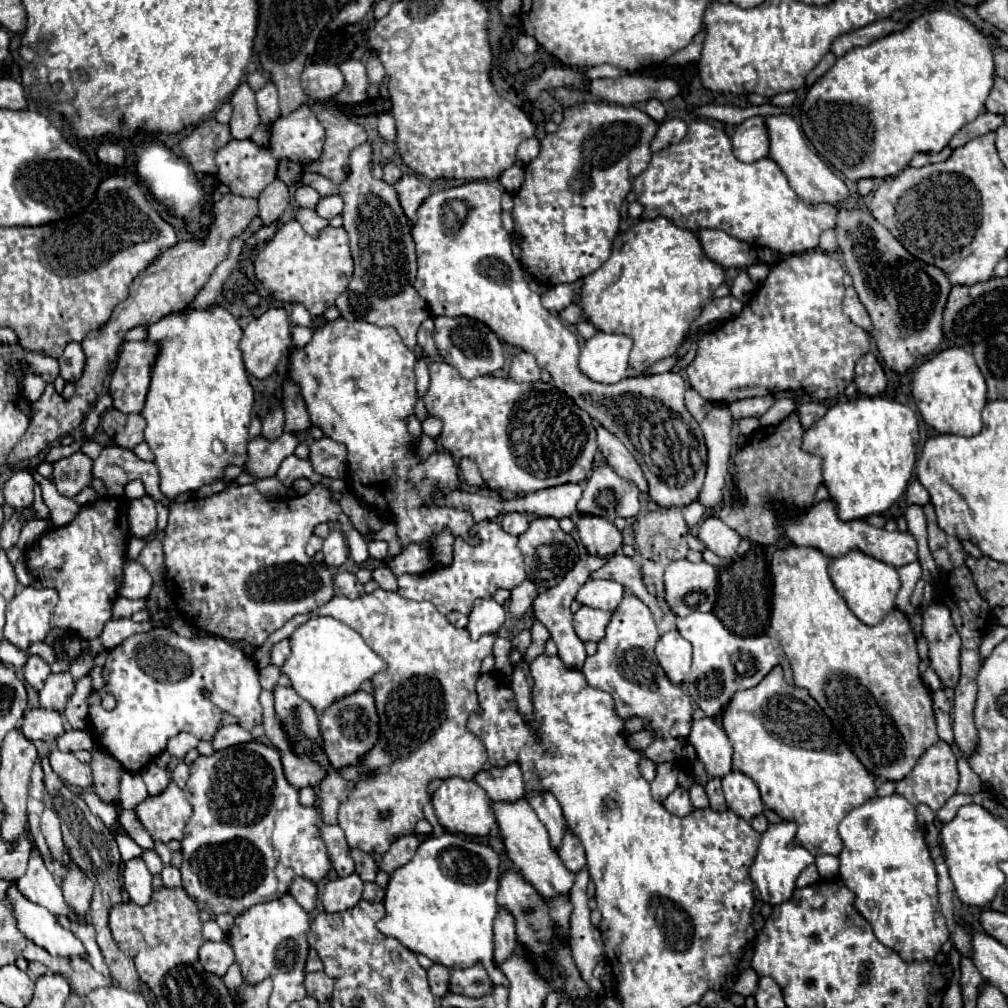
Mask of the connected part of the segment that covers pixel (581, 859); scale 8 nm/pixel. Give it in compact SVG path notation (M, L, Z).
M567 832L563 838L563 844L559 848L559 858L563 860L563 864L571 870L571 872L579 872L581 868L585 868L585 850L581 846L581 840Z

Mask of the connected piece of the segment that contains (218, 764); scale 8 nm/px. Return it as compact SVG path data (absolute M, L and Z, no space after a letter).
M251 740L213 752L211 756L199 756L191 764L185 792L193 806L193 814L185 826L185 838L181 842L181 874L185 892L201 910L209 914L229 912L231 916L239 916L253 904L277 900L287 894L295 878L303 876L311 882L319 882L333 868L323 838L317 836L319 810L299 802L297 788L285 780L279 750Z

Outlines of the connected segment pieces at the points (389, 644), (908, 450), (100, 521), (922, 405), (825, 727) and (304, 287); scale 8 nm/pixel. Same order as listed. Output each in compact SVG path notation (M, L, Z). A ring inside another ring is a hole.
M377 588L371 594L363 594L359 600L335 596L327 604L315 608L309 614L293 616L283 628L273 632L261 648L257 648L257 652L255 652L257 666L265 668L269 664L269 648L279 640L289 638L311 616L331 616L331 618L347 624L349 628L357 630L361 634L361 638L365 640L365 644L369 648L373 648L387 662L387 670L379 672L379 676L375 676L371 680L375 686L375 702L377 702L379 718L381 718L379 742L361 760L365 770L371 772L371 778L357 782L357 786L349 792L347 802L343 802L339 808L339 826L343 828L349 846L359 848L367 854L375 854L375 852L383 854L383 852L387 852L387 848L391 846L391 842L395 838L405 836L407 832L413 832L415 824L423 818L423 806L429 802L429 794L427 794L429 780L433 780L433 778L443 780L443 778L451 778L451 776L469 780L487 762L487 752L485 752L481 740L475 734L467 732L465 724L467 724L467 718L471 712L479 712L475 682L479 678L479 668L481 668L483 658L493 652L493 644L495 644L497 636L485 634L479 640L471 640L469 632L465 628L453 626L441 612L437 612L437 608L431 602L407 600L407 598L399 596L397 592L387 592L387 590ZM385 810L391 816L381 820L379 814Z
M857 396L843 404L829 406L827 414L813 424L803 438L803 450L817 454L823 458L823 484L827 486L831 498L837 502L837 514L841 520L859 520L867 518L871 514L883 514L891 508L891 504L897 502L897 498L905 492L915 458L917 458L917 446L919 442L919 426L915 412L899 404L895 400L887 400L881 396Z
M99 498L93 504L81 508L77 518L67 526L49 528L33 546L27 550L27 566L43 586L51 586L59 592L59 604L55 606L53 626L63 626L67 632L75 632L81 640L97 638L107 620L111 620L111 608L123 582L123 562L127 558L127 500L125 498Z
M947 348L923 362L913 374L913 400L923 420L939 434L975 436L981 432L981 410L987 404L987 386L973 354L963 348Z
M777 664L757 686L739 690L723 714L723 728L733 744L733 768L751 776L759 790L763 804L779 814L781 820L795 820L799 826L797 840L811 854L833 854L839 856L843 850L843 840L837 832L839 822L853 808L869 802L877 796L877 776L873 776L851 748L841 740L841 736L831 726L827 714L809 696L807 690L791 686L783 678L783 670Z
M297 220L283 224L277 234L265 244L255 258L255 274L281 302L303 304L311 316L323 314L329 306L335 306L339 294L343 294L353 276L353 258L349 250L349 238L343 228L327 226L317 234L317 240L309 236Z

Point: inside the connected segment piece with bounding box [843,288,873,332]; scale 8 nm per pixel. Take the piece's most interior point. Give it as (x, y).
(853, 308)

